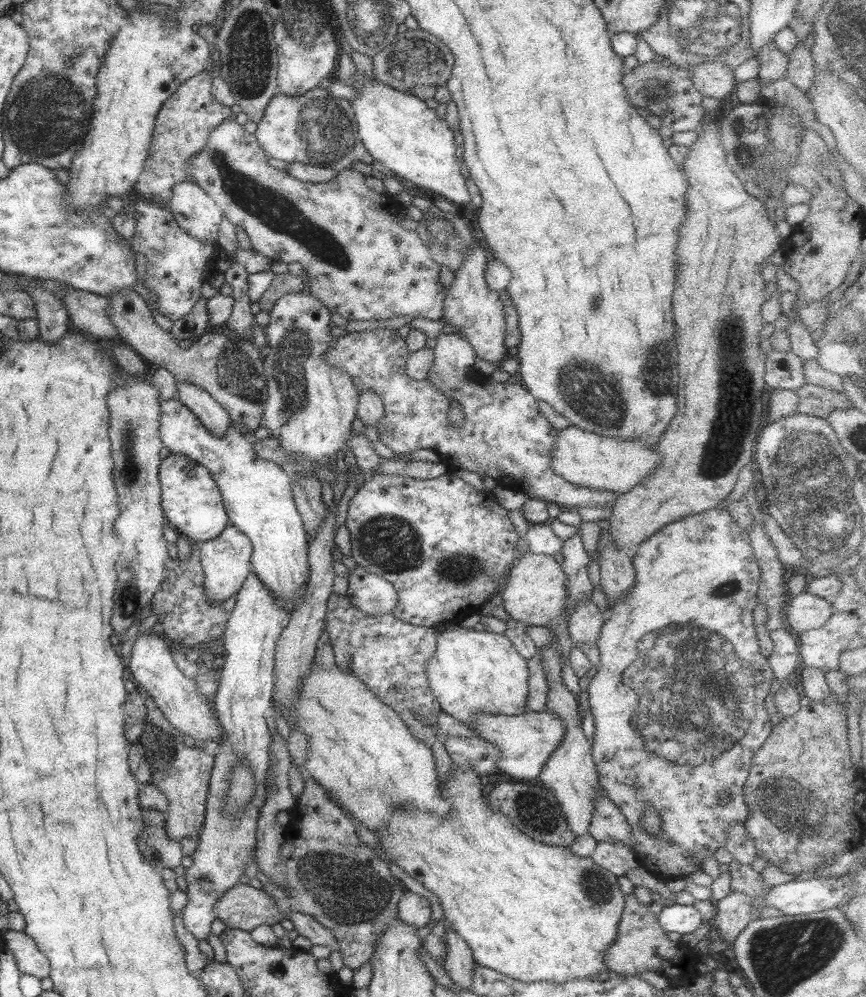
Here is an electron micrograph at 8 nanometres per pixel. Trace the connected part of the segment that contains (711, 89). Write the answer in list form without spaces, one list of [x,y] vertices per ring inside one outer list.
[[[720,62],[693,65],[687,69],[692,72],[694,86],[703,96],[717,98],[719,101],[734,91],[738,83],[733,71]]]

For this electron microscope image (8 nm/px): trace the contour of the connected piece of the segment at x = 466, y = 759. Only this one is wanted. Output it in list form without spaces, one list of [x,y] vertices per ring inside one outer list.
[[[450,736],[444,742],[446,751],[455,766],[474,768],[478,774],[489,775],[498,772],[498,745],[480,737],[459,738]]]

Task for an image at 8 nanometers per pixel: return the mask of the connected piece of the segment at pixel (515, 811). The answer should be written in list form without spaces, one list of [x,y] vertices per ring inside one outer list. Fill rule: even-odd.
[[[501,782],[495,784],[487,800],[494,812],[508,816],[514,826],[527,834],[532,840],[542,844],[570,847],[577,837],[568,826],[567,818],[559,805],[554,792],[544,784],[532,782]]]

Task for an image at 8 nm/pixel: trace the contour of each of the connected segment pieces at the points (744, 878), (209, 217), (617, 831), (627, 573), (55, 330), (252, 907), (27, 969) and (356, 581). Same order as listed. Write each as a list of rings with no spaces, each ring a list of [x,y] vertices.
[[[733,860],[729,863],[729,873],[732,876],[730,888],[732,891],[742,892],[752,899],[752,918],[760,916],[760,908],[768,906],[766,897],[770,893],[772,886],[764,882],[762,872],[756,871],[748,864],[740,864]]]
[[[194,181],[174,184],[168,208],[178,226],[190,236],[216,242],[223,212]]]
[[[601,789],[596,794],[594,802],[594,816],[590,820],[588,832],[597,840],[610,843],[620,843],[629,846],[632,844],[630,837],[630,825],[626,821],[624,813],[605,796]]]
[[[612,544],[606,545],[599,552],[600,585],[606,594],[610,609],[621,596],[625,596],[636,583],[636,570],[631,554],[617,549]]]
[[[20,278],[20,285],[34,299],[39,336],[46,344],[56,344],[68,332],[70,323],[62,300],[55,297],[50,290],[36,286],[33,280]]]
[[[240,882],[220,896],[214,904],[214,913],[228,928],[243,931],[280,923],[285,915],[264,891]]]
[[[8,930],[3,933],[6,948],[13,953],[21,974],[37,977],[40,981],[49,978],[50,964],[46,956],[37,948],[32,937],[25,931]]]
[[[360,565],[350,573],[347,598],[368,615],[394,614],[398,594],[391,582],[376,576]]]

